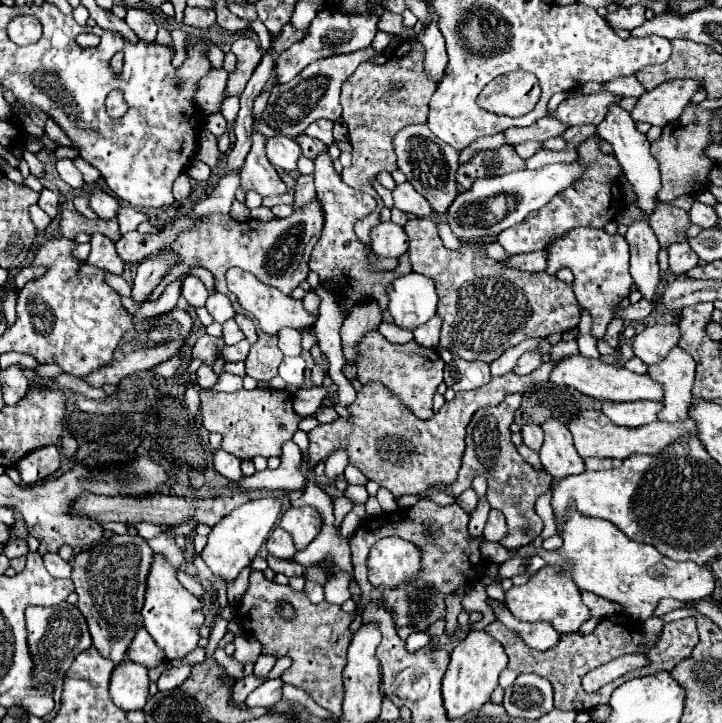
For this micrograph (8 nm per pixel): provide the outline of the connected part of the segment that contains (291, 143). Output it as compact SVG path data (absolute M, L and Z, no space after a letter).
M278 135L266 141L266 155L274 167L280 167L284 171L296 171L302 149L296 147L296 141L292 137Z

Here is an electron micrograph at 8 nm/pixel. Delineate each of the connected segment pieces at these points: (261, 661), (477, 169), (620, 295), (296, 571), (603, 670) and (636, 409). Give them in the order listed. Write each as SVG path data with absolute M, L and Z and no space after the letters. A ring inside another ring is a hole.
M260 655L258 661L256 661L256 665L254 665L254 675L258 675L260 679L266 679L268 673L270 673L270 669L274 667L274 663L276 663L274 657L264 657L264 655Z
M502 145L498 149L478 151L468 163L460 163L456 171L456 181L462 189L468 189L480 177L504 175L516 169L524 169L524 159L520 159L512 147Z
M576 227L568 231L566 235L554 239L546 247L546 273L556 275L562 267L568 267L574 273L574 281L578 285L578 291L574 291L578 303L586 307L592 315L592 335L602 339L606 325L612 319L612 307L622 301L630 293L632 277L628 271L628 241L626 237L614 233L606 233L604 229L594 227Z
M274 555L270 557L266 557L266 561L268 561L268 567L272 569L272 571L276 571L276 573L284 573L286 577L294 577L294 575L304 575L304 571L306 571L306 567L302 567L302 565L298 565L296 561L282 561L282 559L276 559Z
M624 655L620 659L614 659L612 663L600 665L596 669L592 669L584 679L582 685L586 687L586 691L598 691L602 685L622 677L624 673L636 669L636 667L644 667L646 665L646 657L640 655Z
M604 401L602 413L616 425L622 427L642 427L656 421L656 413L662 403L614 403Z

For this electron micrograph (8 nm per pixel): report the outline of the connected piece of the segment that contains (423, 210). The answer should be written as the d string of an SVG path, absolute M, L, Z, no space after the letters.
M410 181L396 185L396 189L392 191L392 197L394 197L394 207L408 213L408 215L416 215L416 217L430 217L432 215L430 203L418 191L414 191Z

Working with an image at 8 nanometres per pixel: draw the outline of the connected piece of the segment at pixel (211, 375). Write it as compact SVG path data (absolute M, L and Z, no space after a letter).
M200 365L200 369L196 371L196 383L198 383L202 389L210 389L216 381L218 381L218 375L216 375L210 367Z

